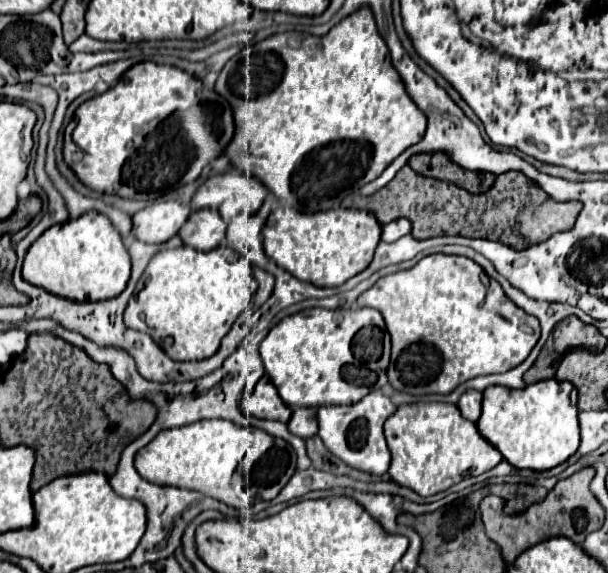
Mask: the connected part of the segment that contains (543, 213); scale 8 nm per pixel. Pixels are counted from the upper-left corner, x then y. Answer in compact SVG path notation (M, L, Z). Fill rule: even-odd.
M405 165L395 179L385 185L385 189L381 189L381 193L373 193L373 197L361 197L359 193L349 195L343 199L341 207L351 207L351 209L365 209L369 213L375 215L375 219L385 225L389 221L395 221L399 217L407 217L413 225L411 235L415 239L429 239L429 237L437 237L437 235L461 235L461 237L481 237L481 239L491 239L491 241L499 241L505 243L513 249L527 249L533 243L539 243L547 237L551 237L553 233L559 231L567 231L569 227L573 227L573 221L577 217L577 213L581 211L581 203L571 201L571 203L555 203L551 201L541 189L537 189L523 173L519 171L507 171L503 175L499 175L493 183L493 187L485 193L473 195L453 183L445 183L445 181L437 181L437 179L429 179L423 175L417 175L409 165Z

